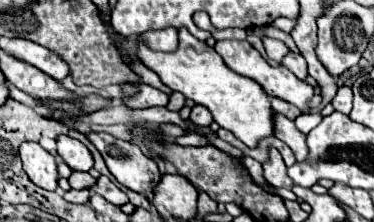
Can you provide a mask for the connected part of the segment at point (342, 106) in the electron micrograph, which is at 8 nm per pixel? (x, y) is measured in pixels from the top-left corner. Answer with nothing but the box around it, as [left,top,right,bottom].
[331,86,353,114]

